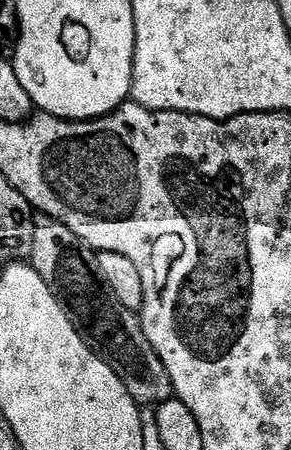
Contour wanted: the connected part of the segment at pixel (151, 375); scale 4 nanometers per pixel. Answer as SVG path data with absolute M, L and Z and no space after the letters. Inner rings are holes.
M39 215L34 222L34 233L32 234L32 250L28 257L29 263L40 274L40 278L44 278L44 282L52 290L54 297L60 302L62 309L68 314L68 318L73 322L75 330L86 339L86 345L94 351L108 366L112 366L112 370L116 374L116 378L120 378L120 382L124 382L124 390L128 390L128 394L132 394L132 398L139 406L157 406L168 402L174 396L174 383L172 378L168 378L168 370L164 366L164 362L160 362L160 354L156 354L156 350L152 350L152 342L148 342L148 338L142 329L141 319L135 313L129 312L124 306L120 306L120 302L116 302L114 295L110 293L110 289L102 283L97 267L94 263L96 260L95 253L83 244L80 238L76 238L76 234L72 234L72 230L68 230L59 220L53 220L50 216Z

